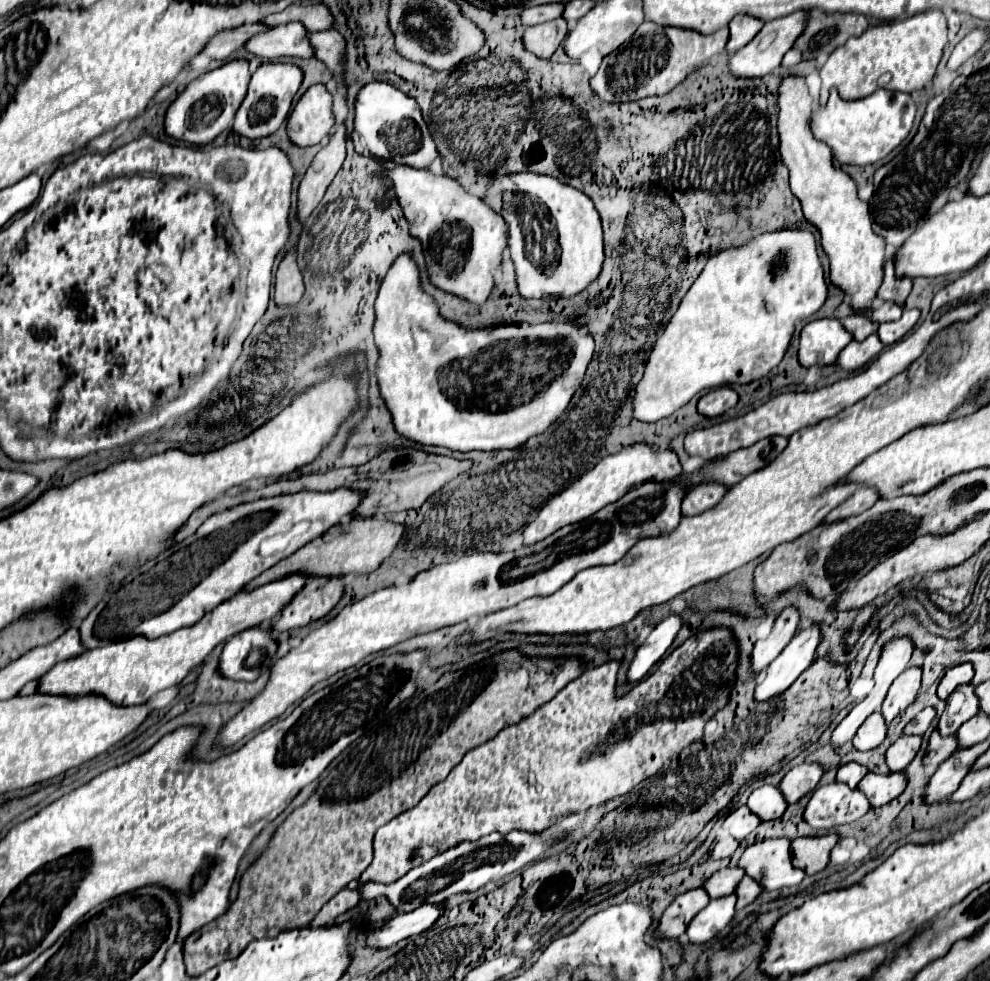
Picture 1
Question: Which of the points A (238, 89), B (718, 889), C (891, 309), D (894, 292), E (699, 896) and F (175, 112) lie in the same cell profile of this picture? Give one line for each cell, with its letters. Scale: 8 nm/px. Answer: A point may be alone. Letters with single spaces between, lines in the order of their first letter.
A F
B
C
D
E

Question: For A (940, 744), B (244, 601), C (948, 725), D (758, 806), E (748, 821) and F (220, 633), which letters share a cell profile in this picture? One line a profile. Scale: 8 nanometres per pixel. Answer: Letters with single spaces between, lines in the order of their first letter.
A
B F
C
D
E

